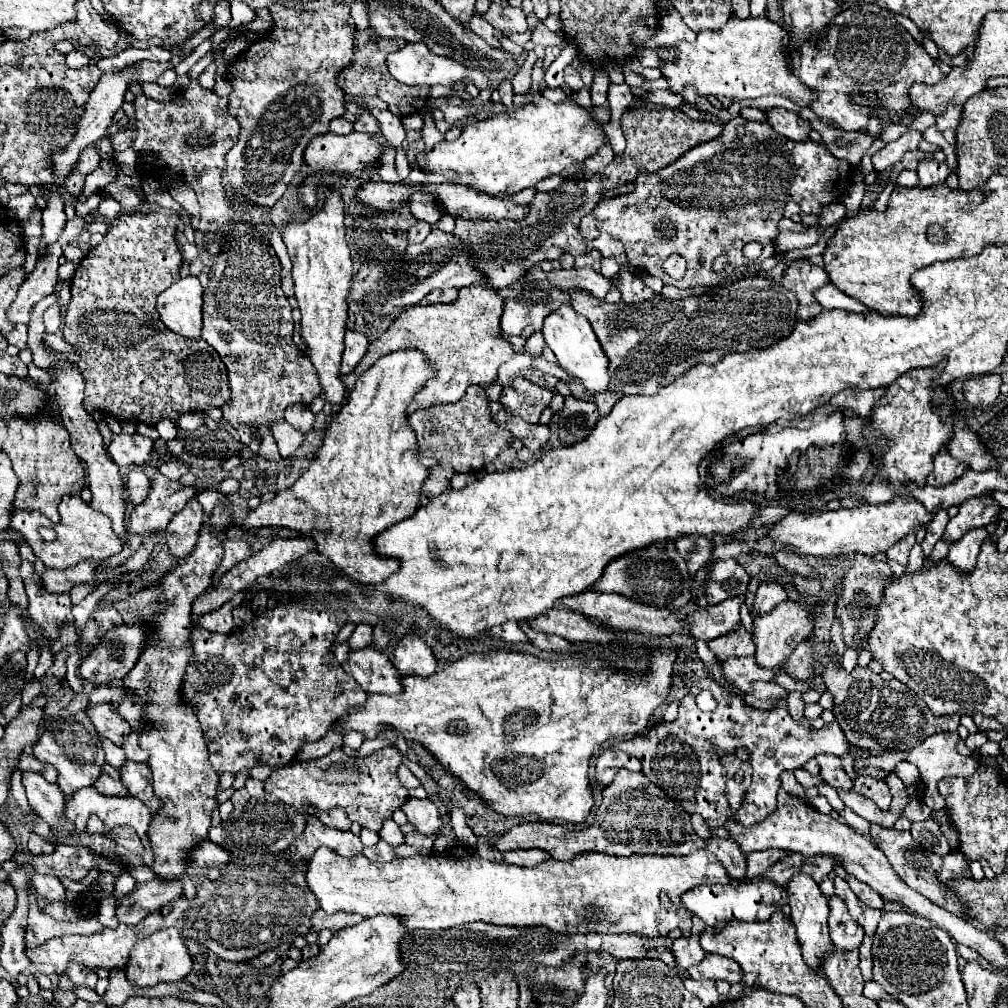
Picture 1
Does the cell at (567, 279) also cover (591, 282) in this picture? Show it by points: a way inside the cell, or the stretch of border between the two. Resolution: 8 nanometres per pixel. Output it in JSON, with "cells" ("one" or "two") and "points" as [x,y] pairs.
{"cells":"one","points":[[579,280]]}

